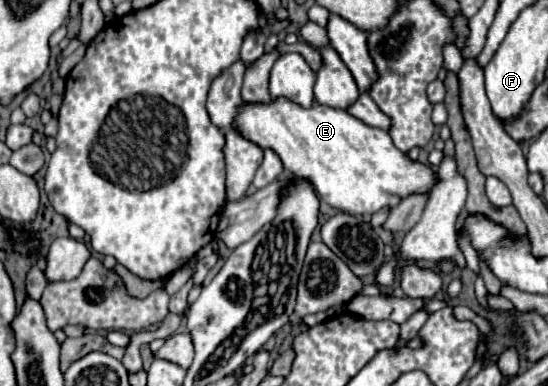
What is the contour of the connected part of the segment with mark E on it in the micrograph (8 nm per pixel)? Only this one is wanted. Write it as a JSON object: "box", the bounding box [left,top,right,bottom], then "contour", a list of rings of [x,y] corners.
{"box":[235,98,437,216],"contour":[[[277,98],[265,106],[243,104],[237,114],[235,126],[241,130],[245,138],[259,144],[261,148],[275,150],[285,170],[293,172],[299,178],[309,180],[315,186],[315,192],[321,200],[325,200],[329,206],[351,216],[375,214],[381,208],[395,208],[409,194],[429,194],[437,182],[437,174],[431,170],[431,166],[419,160],[411,160],[407,154],[395,148],[387,130],[365,126],[359,118],[351,116],[345,110],[333,110],[317,102],[311,108],[301,108],[289,102],[287,98]]]}

